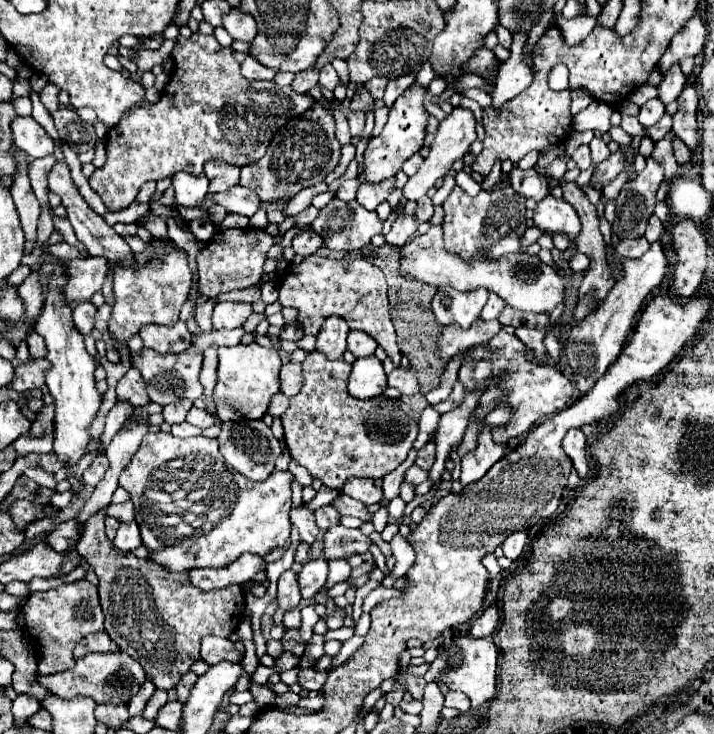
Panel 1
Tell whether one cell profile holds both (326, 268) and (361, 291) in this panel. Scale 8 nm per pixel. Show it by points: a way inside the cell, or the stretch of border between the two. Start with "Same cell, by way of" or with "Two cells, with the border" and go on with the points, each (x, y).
Same cell, by way of (346, 282)

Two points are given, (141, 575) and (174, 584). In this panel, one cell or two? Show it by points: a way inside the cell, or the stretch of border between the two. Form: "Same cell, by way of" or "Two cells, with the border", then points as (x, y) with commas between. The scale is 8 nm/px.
Same cell, by way of (157, 582)

